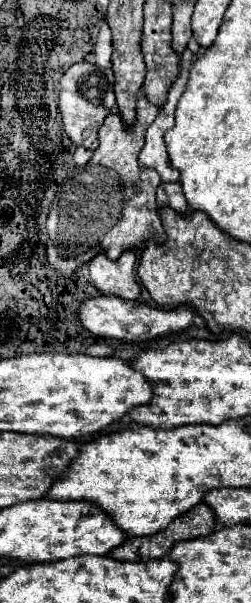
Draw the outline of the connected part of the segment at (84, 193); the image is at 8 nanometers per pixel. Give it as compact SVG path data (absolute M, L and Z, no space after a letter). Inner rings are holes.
M141 96L137 100L137 120L133 126L127 126L121 114L111 112L99 130L99 148L93 152L93 158L83 168L75 168L61 186L47 218L47 256L67 278L71 278L77 266L87 264L101 250L115 260L123 250L157 234L163 236L155 200L161 178L153 168L145 168L137 160L143 150L147 126L155 120L159 110L159 106Z

